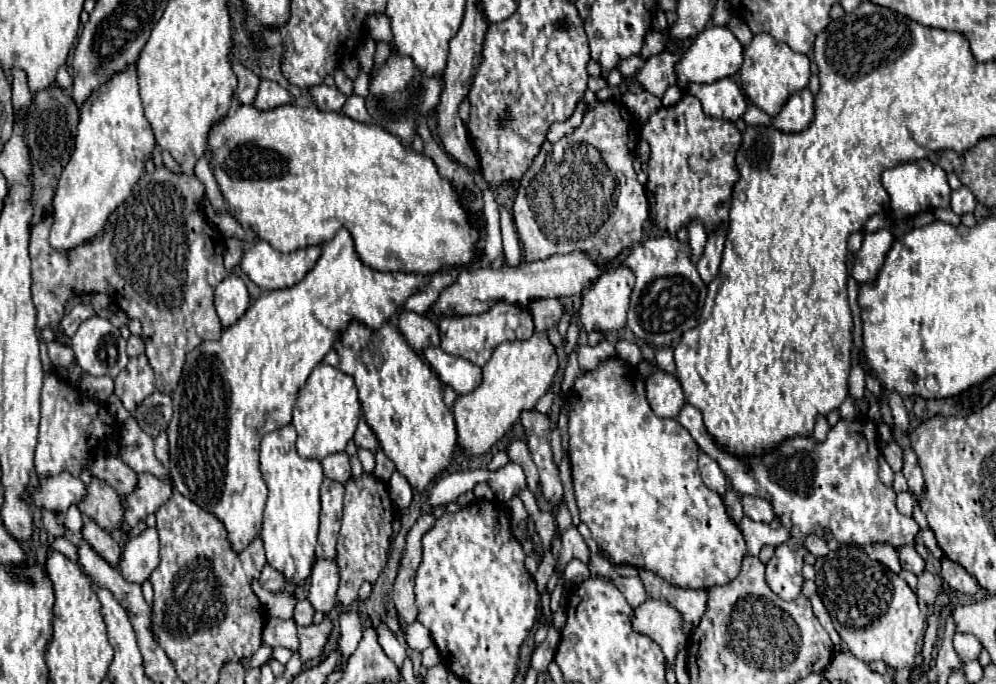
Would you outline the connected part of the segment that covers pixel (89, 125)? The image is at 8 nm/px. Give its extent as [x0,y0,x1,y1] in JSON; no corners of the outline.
[51,66,155,252]

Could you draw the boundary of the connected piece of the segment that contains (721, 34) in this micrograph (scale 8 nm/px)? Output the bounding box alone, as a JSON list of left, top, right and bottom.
[675,24,743,88]

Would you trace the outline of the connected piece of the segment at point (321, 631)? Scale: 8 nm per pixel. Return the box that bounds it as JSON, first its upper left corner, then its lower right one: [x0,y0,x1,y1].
[297,618,331,660]

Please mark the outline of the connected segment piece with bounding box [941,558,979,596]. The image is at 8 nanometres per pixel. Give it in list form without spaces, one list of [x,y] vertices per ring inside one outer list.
[[[943,558],[941,560],[941,574],[943,574],[943,580],[951,586],[951,588],[955,588],[957,592],[963,592],[963,594],[967,594],[967,596],[977,596],[977,592],[979,592],[979,584],[977,584],[977,580],[961,566],[961,564],[957,564],[957,562],[953,562],[953,560],[949,560],[949,558]]]

